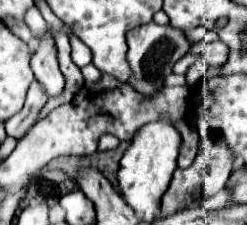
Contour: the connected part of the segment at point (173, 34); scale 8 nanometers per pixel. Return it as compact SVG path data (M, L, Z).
M155 21L143 25L143 27L135 27L131 29L131 33L127 33L127 61L133 69L133 79L131 79L131 87L135 87L135 91L143 93L143 95L153 95L163 87L163 79L173 71L175 61L179 61L189 49L191 49L191 41L187 39L183 29L175 29L173 25L157 25Z

